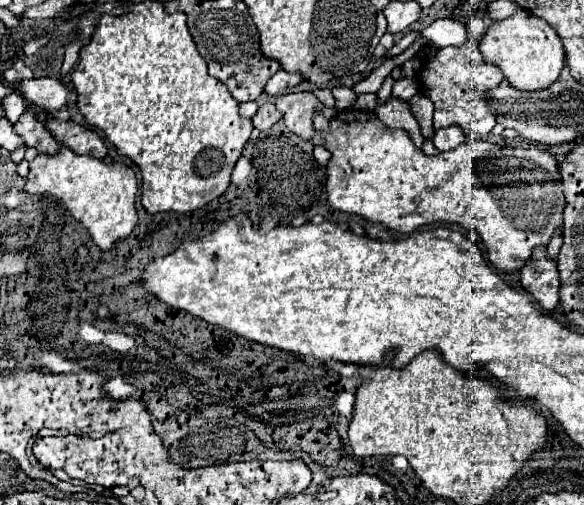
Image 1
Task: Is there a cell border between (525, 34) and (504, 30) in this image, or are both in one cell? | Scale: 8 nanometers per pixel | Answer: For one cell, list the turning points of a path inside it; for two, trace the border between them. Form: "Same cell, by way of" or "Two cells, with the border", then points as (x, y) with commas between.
Same cell, by way of (515, 30)

